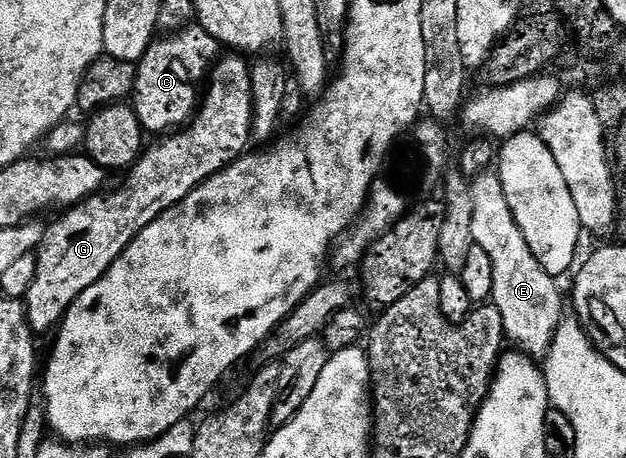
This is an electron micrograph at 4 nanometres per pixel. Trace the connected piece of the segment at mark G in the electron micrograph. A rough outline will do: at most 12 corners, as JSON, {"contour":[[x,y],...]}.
{"contour":[[226,55],[184,129],[46,225],[23,299],[52,331],[147,224],[250,149]]}

